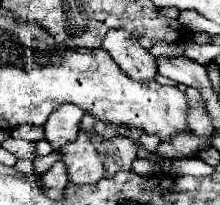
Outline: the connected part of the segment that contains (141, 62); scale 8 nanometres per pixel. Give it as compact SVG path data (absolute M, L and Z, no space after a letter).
M111 30L103 40L103 48L129 78L137 82L149 82L157 76L155 56L149 50L143 50L139 42L131 38L131 34L123 30Z

